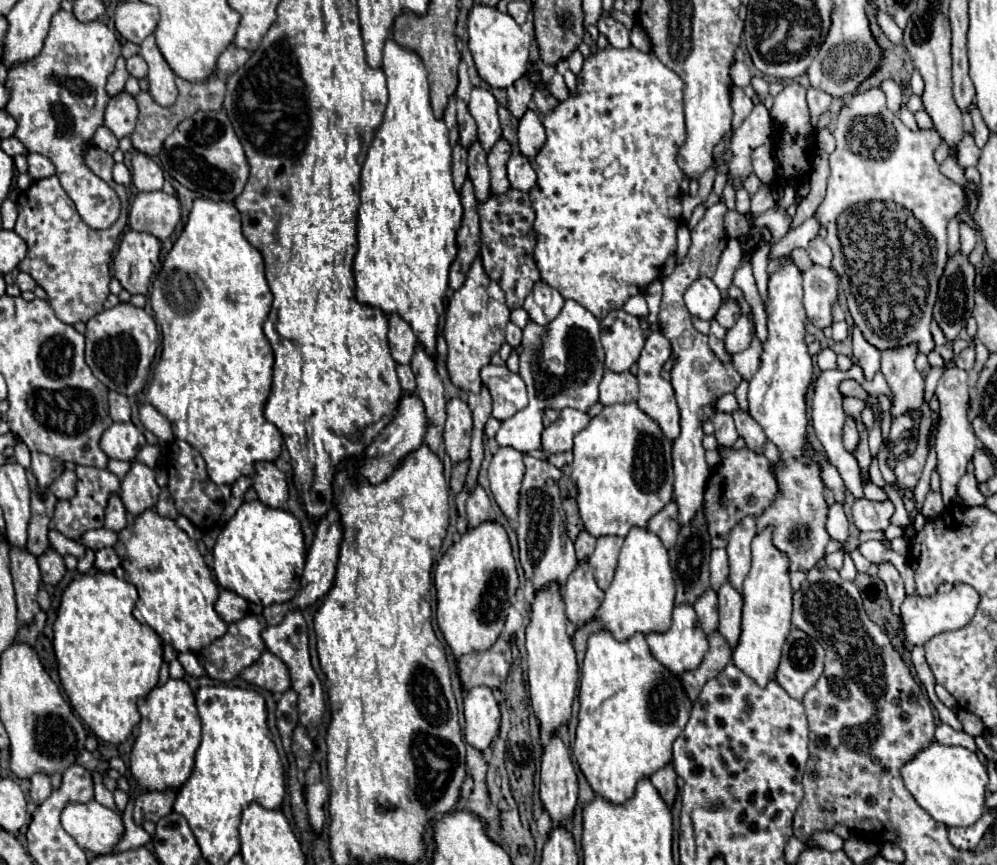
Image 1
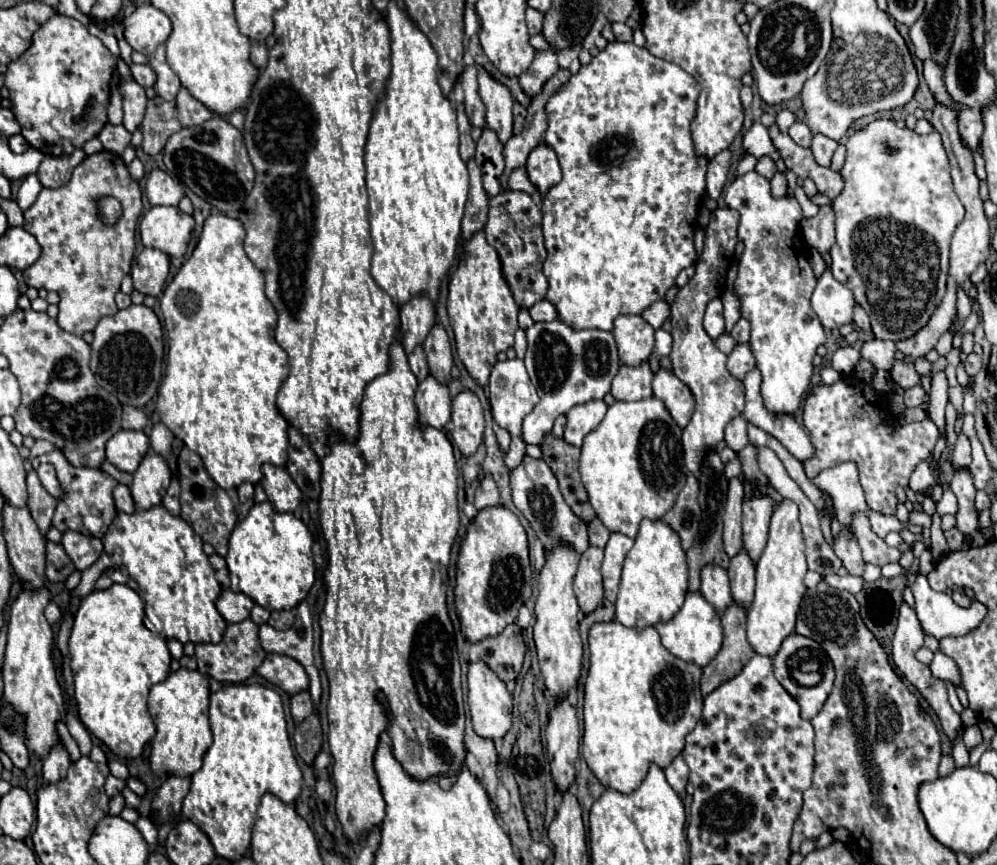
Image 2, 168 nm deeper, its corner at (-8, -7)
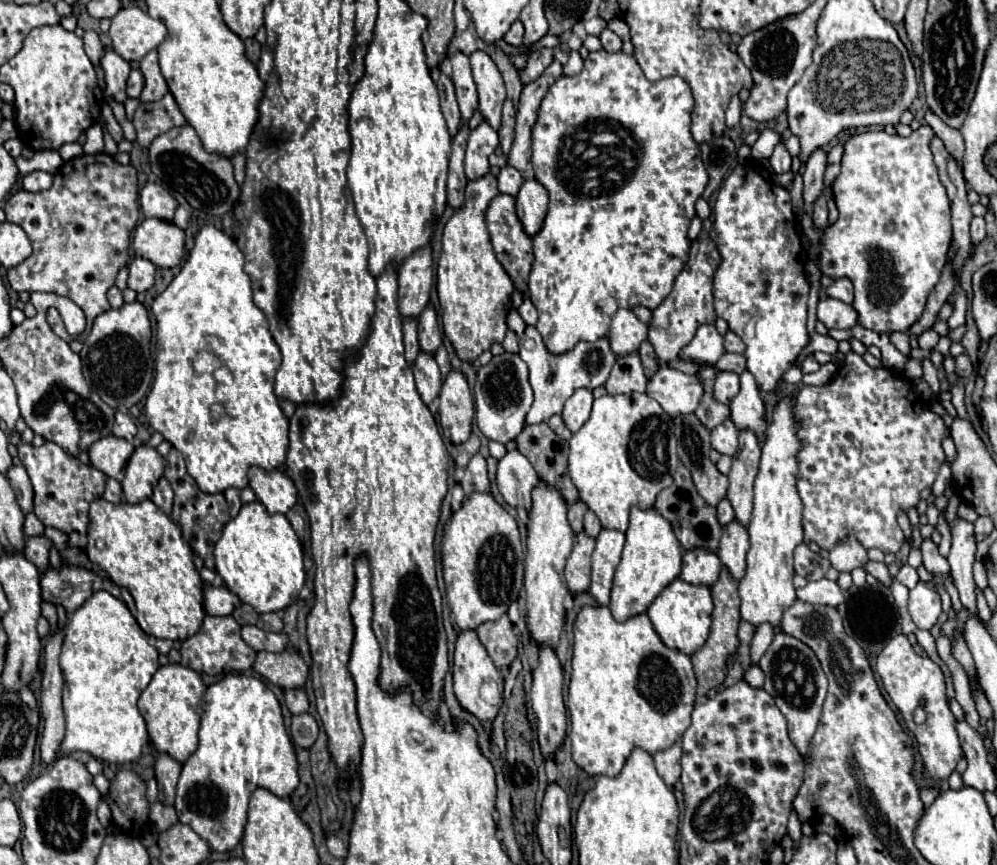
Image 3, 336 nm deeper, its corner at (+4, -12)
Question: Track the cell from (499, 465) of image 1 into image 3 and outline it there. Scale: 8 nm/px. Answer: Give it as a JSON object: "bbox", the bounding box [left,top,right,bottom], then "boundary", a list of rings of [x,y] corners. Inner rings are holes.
{"bbox":[474,352,532,444],"boundary":[[[504,352],[494,356],[486,366],[480,366],[474,386],[474,402],[476,424],[488,440],[496,440],[500,444],[514,440],[522,432],[524,418],[532,406],[532,388],[528,384],[528,366],[524,360],[518,354]]]}

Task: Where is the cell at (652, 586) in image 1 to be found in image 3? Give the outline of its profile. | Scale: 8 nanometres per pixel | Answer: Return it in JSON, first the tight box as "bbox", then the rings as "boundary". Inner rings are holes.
{"bbox":[610,506,682,622],"boundary":[[[638,506],[630,512],[630,526],[626,530],[626,544],[622,550],[622,560],[616,568],[610,610],[618,622],[624,622],[652,604],[652,600],[680,576],[682,568],[682,548],[672,532],[672,524],[656,512],[656,508],[642,510]]]}

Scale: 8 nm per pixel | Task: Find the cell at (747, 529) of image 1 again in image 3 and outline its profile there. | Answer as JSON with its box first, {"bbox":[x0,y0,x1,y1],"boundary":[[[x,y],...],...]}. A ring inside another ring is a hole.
{"bbox":[728,430,760,526],"boundary":[[[740,430],[740,448],[734,454],[734,464],[728,474],[728,500],[736,512],[736,520],[744,526],[750,522],[754,478],[760,462],[760,442],[752,430]]]}

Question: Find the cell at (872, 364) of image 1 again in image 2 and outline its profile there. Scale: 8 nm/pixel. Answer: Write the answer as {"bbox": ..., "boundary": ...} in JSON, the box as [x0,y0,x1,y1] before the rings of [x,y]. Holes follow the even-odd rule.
{"bbox":[854,305,872,335],"boundary":[[[860,305],[854,307],[854,325],[856,325],[856,329],[862,331],[864,335],[870,335],[870,333],[872,333],[872,331],[870,331],[870,319],[868,319],[866,311],[864,311]]]}

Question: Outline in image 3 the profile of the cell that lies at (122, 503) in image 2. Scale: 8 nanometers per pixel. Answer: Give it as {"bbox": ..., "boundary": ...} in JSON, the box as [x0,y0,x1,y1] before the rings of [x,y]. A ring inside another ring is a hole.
{"bbox":[102,478,122,504],"boundary":[[[108,478],[108,482],[106,482],[106,490],[104,490],[102,498],[108,500],[108,502],[114,502],[114,504],[122,502],[122,486],[120,486],[120,482],[114,480],[114,478]]]}

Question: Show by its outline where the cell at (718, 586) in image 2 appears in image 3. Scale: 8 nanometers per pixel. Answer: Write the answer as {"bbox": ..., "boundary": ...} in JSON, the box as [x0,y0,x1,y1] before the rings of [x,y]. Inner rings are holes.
{"bbox":[680,548,722,586],"boundary":[[[694,548],[692,552],[684,552],[682,556],[682,572],[680,578],[690,584],[712,586],[718,580],[722,562],[718,554],[704,552],[704,548]]]}

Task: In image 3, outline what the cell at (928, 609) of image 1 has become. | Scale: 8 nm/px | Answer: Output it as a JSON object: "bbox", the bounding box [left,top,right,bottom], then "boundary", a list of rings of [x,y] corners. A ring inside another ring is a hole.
{"bbox":[908,582,940,630],"boundary":[[[918,582],[918,586],[910,590],[908,608],[914,624],[918,628],[930,630],[940,616],[940,596],[936,590],[928,588],[924,582]]]}

